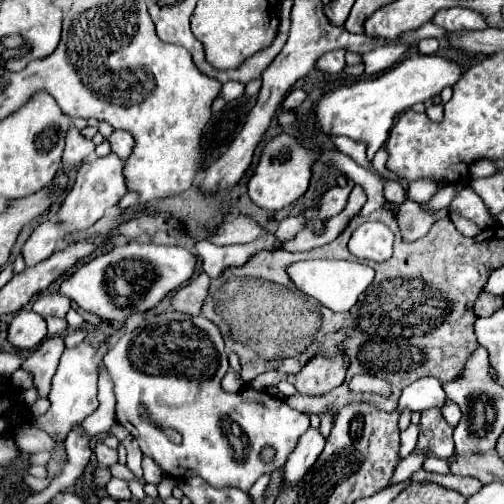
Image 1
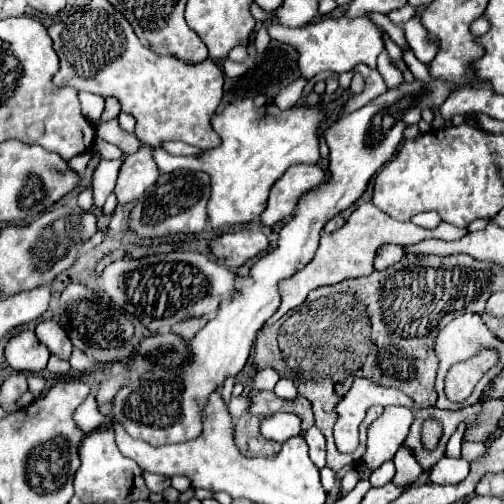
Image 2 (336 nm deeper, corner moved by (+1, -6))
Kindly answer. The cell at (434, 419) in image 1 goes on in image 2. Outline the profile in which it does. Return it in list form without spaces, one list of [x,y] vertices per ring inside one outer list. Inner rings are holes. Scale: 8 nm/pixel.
[[[403,447],[395,453],[395,459],[393,461],[395,461],[395,467],[397,467],[397,473],[393,477],[393,483],[397,487],[407,487],[407,485],[415,483],[417,477],[423,473],[423,469],[419,467],[419,463],[411,455],[411,451],[407,451]]]

